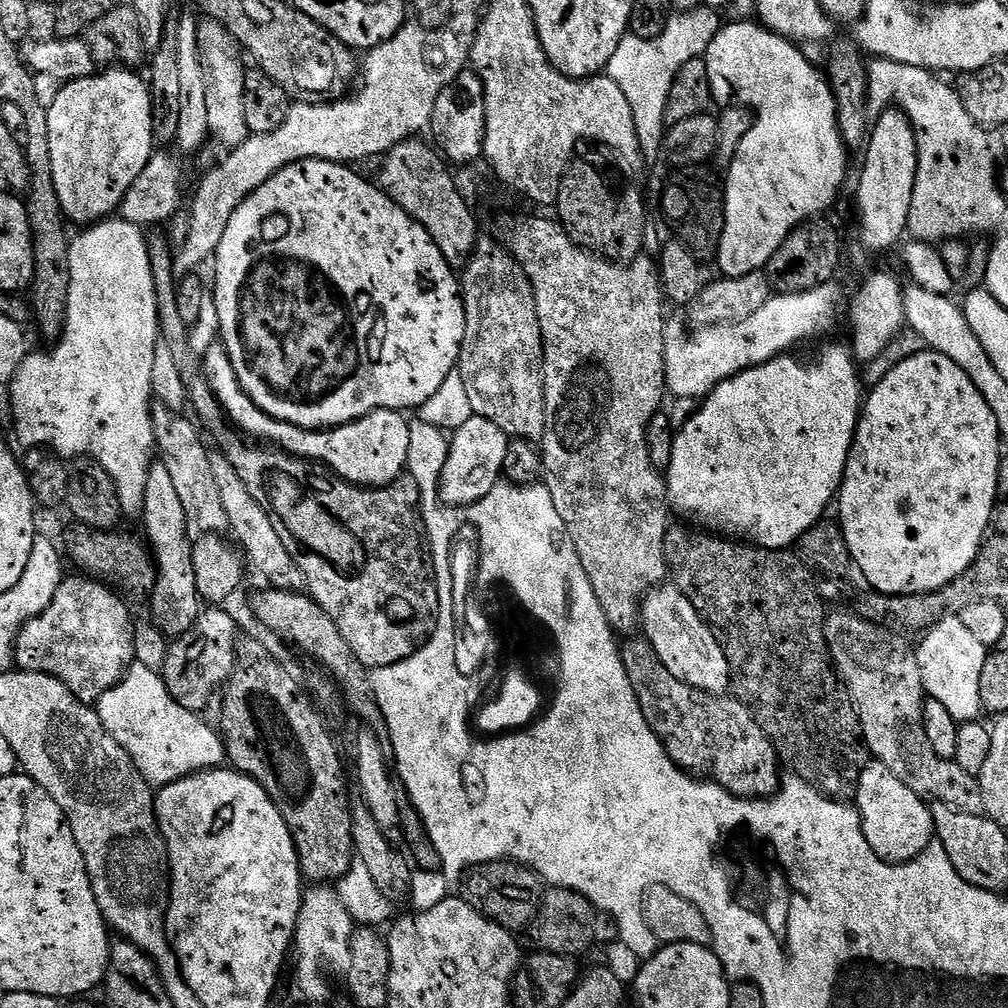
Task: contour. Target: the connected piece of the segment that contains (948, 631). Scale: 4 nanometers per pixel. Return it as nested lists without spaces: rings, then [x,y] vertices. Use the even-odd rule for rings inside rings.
[[[958,616],[938,622],[923,633],[921,640],[924,641],[918,644],[916,657],[922,670],[925,693],[931,699],[942,702],[942,706],[950,710],[957,722],[965,718],[979,717],[984,706],[984,699],[980,693],[982,666],[986,666],[989,645],[978,642],[978,638],[974,638],[974,634],[970,634],[970,630],[962,626]]]

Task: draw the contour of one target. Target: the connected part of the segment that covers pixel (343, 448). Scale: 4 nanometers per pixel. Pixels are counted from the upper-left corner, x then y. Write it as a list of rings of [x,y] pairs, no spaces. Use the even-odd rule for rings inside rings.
[[[212,343],[202,355],[202,359],[204,372],[218,402],[224,407],[225,417],[232,427],[245,437],[280,448],[292,456],[301,456],[303,460],[315,460],[317,464],[331,468],[343,480],[366,488],[383,488],[405,475],[410,454],[410,420],[404,412],[378,408],[369,416],[364,416],[352,424],[342,424],[339,428],[327,430],[294,426],[264,412],[252,400],[240,384],[230,354],[225,350],[223,343]]]

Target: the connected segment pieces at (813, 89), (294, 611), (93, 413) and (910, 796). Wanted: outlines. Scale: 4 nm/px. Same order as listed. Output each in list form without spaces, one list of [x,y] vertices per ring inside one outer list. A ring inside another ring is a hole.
[[[732,22],[736,24],[725,23],[719,34],[710,42],[706,53],[708,69],[710,70],[710,86],[712,87],[712,99],[720,106],[743,106],[754,113],[754,119],[746,138],[738,146],[731,164],[727,165],[728,184],[724,188],[724,233],[720,243],[720,255],[718,265],[720,264],[721,273],[724,276],[745,276],[751,272],[761,271],[768,263],[772,255],[780,249],[782,242],[794,229],[800,227],[802,222],[811,221],[813,218],[820,218],[827,208],[832,208],[836,204],[836,199],[840,196],[840,191],[844,188],[844,179],[848,176],[848,155],[850,149],[845,144],[840,127],[838,126],[838,114],[836,113],[836,96],[832,92],[832,85],[820,72],[799,52],[797,45],[793,41],[785,40],[784,37],[771,32],[759,22]]]
[[[267,591],[258,593],[252,600],[252,612],[257,622],[274,635],[289,640],[294,647],[301,648],[306,655],[313,656],[333,676],[335,687],[344,695],[354,715],[364,720],[383,721],[382,706],[378,706],[378,698],[374,694],[370,669],[354,658],[354,650],[350,650],[346,638],[342,638],[342,630],[334,626],[334,618],[330,618],[330,614],[326,614],[326,610],[322,610],[322,606],[304,592]]]
[[[105,218],[91,226],[85,227],[81,236],[73,235],[70,240],[70,290],[68,291],[68,313],[64,319],[64,335],[60,337],[56,348],[52,353],[33,351],[22,362],[22,366],[16,372],[16,377],[11,380],[12,388],[12,416],[16,419],[16,436],[28,448],[40,450],[45,444],[45,449],[51,450],[61,458],[87,458],[96,460],[110,474],[114,486],[118,490],[120,499],[120,511],[125,517],[143,517],[144,491],[146,490],[146,478],[154,463],[154,449],[156,439],[152,429],[152,383],[150,374],[154,371],[154,354],[157,344],[161,343],[160,319],[158,318],[158,306],[156,305],[156,291],[154,290],[154,274],[150,266],[150,254],[148,253],[148,241],[141,225],[131,224],[122,218]]]
[[[872,762],[864,769],[856,787],[854,807],[860,813],[862,831],[866,834],[866,842],[870,842],[870,850],[887,864],[904,864],[918,858],[918,854],[933,843],[936,827],[931,807],[924,797],[914,794],[910,786],[890,774],[884,764]]]

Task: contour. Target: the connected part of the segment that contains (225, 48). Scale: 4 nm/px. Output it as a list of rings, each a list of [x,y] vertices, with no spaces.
[[[208,18],[203,21],[200,25],[200,33],[198,34],[198,42],[200,43],[200,57],[202,58],[202,62],[204,63],[204,73],[206,74],[206,86],[208,89],[206,90],[206,111],[210,114],[210,132],[213,137],[217,136],[218,139],[221,140],[222,143],[225,144],[225,149],[231,150],[234,148],[239,147],[242,142],[246,142],[249,138],[249,130],[246,126],[246,102],[244,101],[244,74],[245,74],[245,67],[240,66],[240,62],[238,60],[238,53],[237,45],[235,41],[232,39],[232,35],[229,34],[227,29],[223,27],[221,24],[217,24],[215,20]]]

